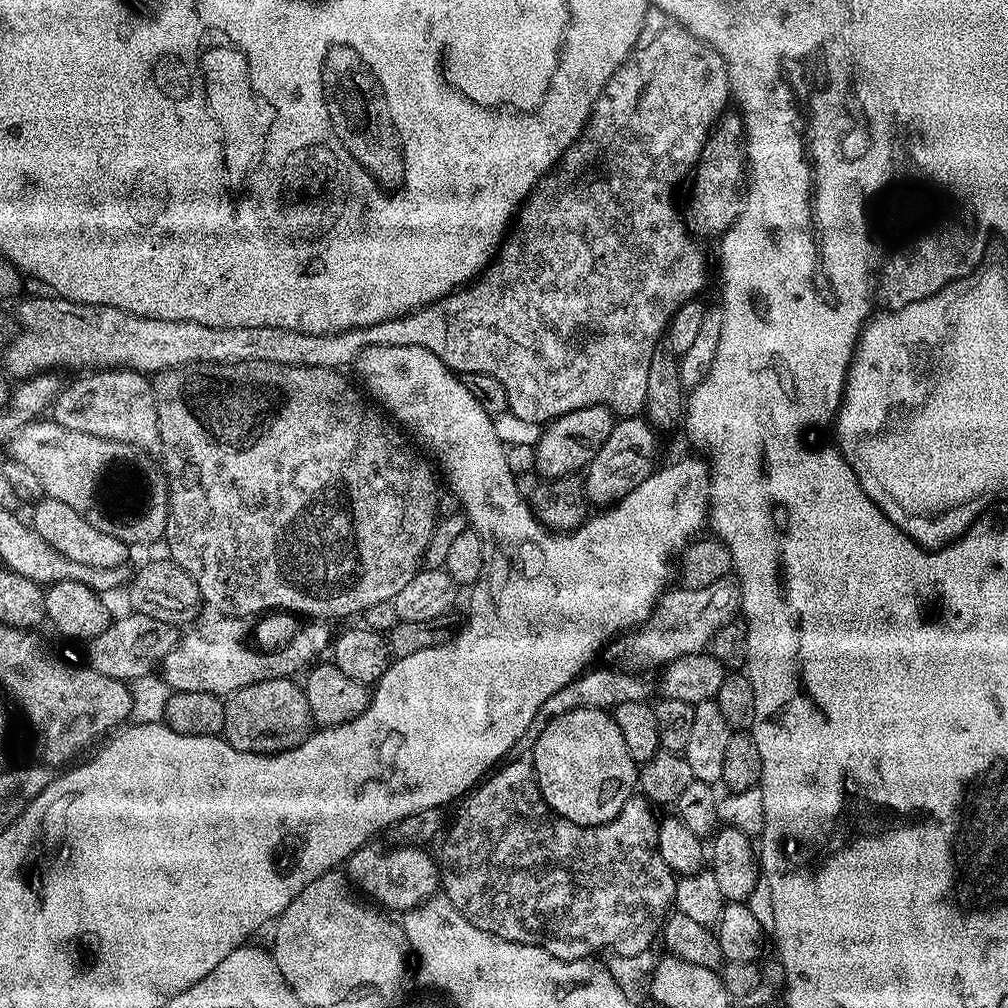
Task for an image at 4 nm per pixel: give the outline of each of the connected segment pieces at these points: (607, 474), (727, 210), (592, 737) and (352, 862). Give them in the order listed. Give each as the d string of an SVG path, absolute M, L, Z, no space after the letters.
M624 418L613 423L610 438L602 442L602 450L594 454L582 476L582 487L589 505L613 506L632 490L642 486L642 482L646 482L646 478L658 467L656 439L657 433L647 419Z
M717 127L708 137L704 153L700 155L700 163L694 169L691 177L692 201L686 208L686 216L694 225L695 231L716 232L723 234L736 220L742 203L742 175L744 166L742 163L742 144L738 139L738 132L732 128Z
M583 708L570 710L570 714L555 716L545 728L535 733L530 759L536 775L536 785L540 788L540 797L560 820L569 820L583 828L593 828L610 822L622 810L629 796L633 795L638 784L638 764L630 758L622 730L615 719L605 709Z
M392 846L389 852L379 852L378 849L372 847L359 848L346 862L346 872L351 883L377 905L385 909L393 908L393 910L388 910L403 914L441 887L437 861L433 857L431 860L424 853L427 851L423 847Z

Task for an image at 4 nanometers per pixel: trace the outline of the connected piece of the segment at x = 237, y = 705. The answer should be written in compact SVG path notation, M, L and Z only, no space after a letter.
M292 678L254 682L254 686L233 692L224 705L222 736L234 750L265 754L288 752L308 739L313 728L310 702L306 702L303 687Z

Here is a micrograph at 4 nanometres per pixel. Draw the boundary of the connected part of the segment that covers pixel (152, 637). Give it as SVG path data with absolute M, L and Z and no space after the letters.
M129 611L128 616L113 619L98 634L98 638L87 641L87 667L93 668L98 674L106 674L106 678L114 678L131 682L134 678L142 678L153 671L152 668L163 663L166 654L175 646L178 632L166 622L158 622L158 618L146 618L146 614Z

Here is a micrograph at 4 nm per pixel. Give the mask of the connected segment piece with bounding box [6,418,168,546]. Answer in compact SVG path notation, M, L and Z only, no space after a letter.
M37 418L29 423L23 424L12 437L9 438L6 445L6 451L9 452L11 463L26 466L26 470L31 470L38 478L41 493L47 499L57 500L58 502L66 502L66 506L71 506L73 510L78 510L78 514L82 514L82 518L86 518L86 522L90 522L90 526L94 526L97 530L102 530L105 534L114 534L114 538L122 538L122 542L126 542L129 546L136 544L148 544L151 540L160 540L164 534L164 528L168 524L168 481L161 469L151 460L149 453L143 448L135 448L133 444L126 442L118 442L117 440L107 440L106 438L98 438L94 434L82 434L78 430L66 430L57 424L55 419Z

